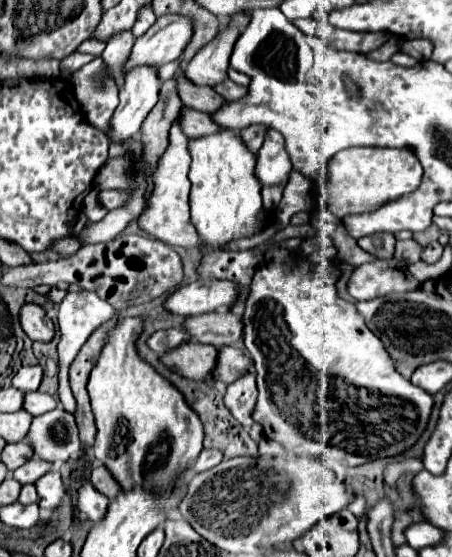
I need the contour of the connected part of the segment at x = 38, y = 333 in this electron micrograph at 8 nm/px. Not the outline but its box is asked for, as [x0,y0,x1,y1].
[20,303,54,341]

